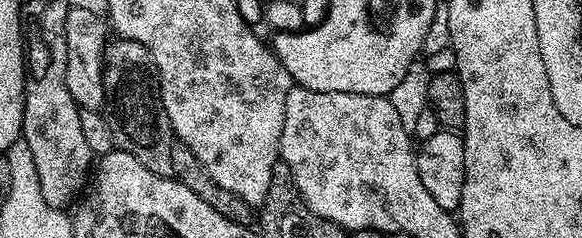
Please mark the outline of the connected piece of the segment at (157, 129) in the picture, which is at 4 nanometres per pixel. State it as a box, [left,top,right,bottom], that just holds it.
[103,37,175,178]

